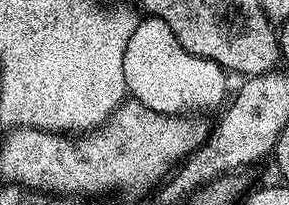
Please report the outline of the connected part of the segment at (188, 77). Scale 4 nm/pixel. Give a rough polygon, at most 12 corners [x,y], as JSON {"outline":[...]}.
{"outline":[[143,17],[124,48],[124,84],[152,112],[206,116],[227,71]]}

